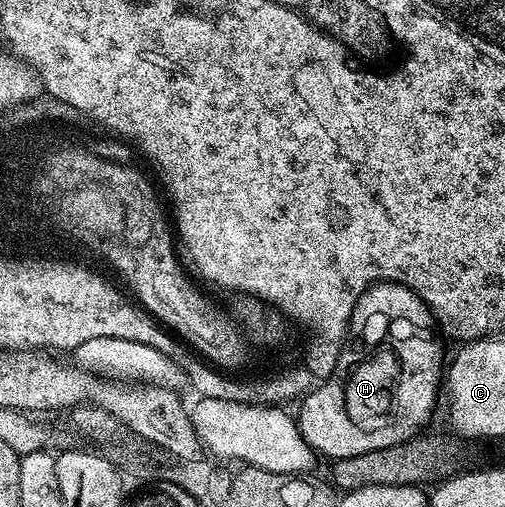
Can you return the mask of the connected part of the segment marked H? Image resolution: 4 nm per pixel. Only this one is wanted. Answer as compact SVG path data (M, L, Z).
M372 290L363 292L353 310L351 327L354 332L357 330L357 344L342 350L331 377L318 382L300 400L301 412L295 415L303 441L307 441L309 448L318 456L326 455L329 461L359 457L359 453L371 453L375 449L408 443L432 417L437 407L437 395L439 399L443 387L441 347L435 340L428 339L424 329L417 324L418 304L407 304L406 319L401 319L399 304L389 299L376 299L373 294Z

